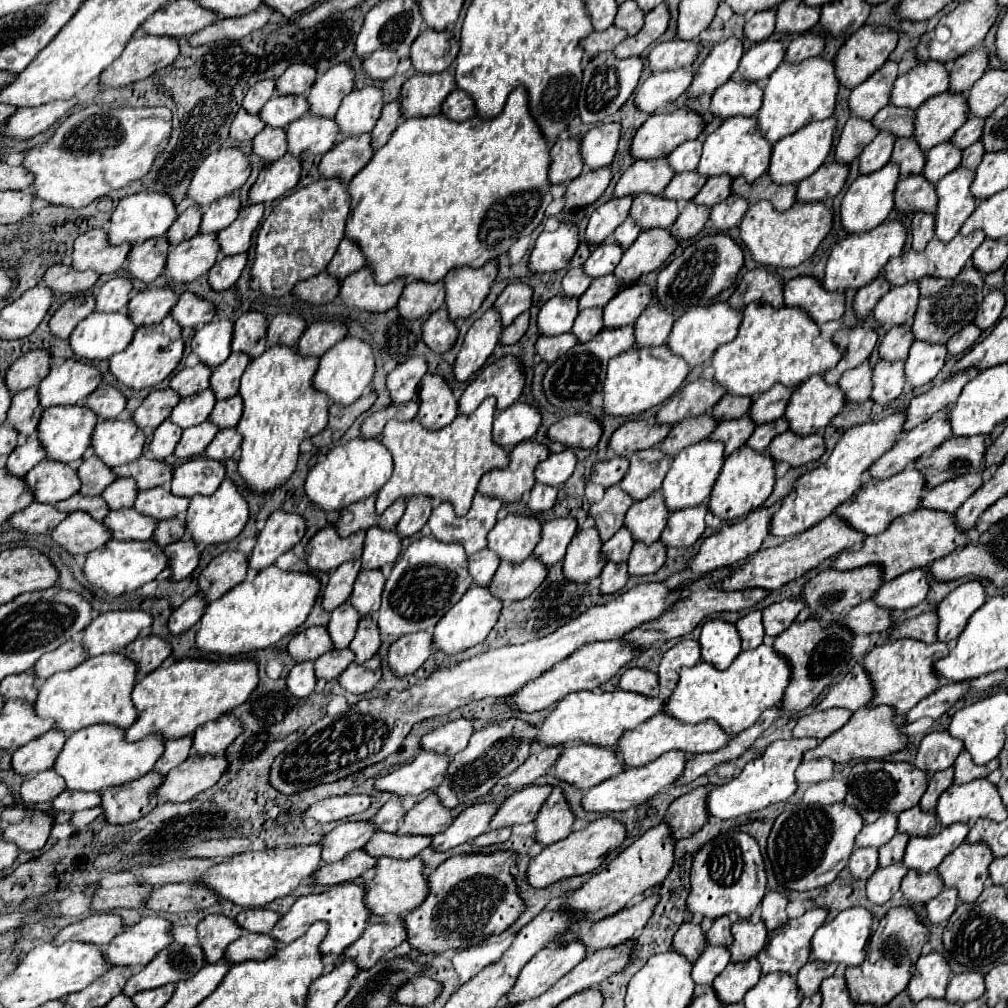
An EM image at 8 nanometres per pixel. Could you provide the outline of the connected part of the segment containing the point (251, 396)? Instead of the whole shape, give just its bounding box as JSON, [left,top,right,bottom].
[236,345,330,493]

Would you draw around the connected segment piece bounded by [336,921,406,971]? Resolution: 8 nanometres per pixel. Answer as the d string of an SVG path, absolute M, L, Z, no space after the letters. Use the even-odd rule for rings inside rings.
M402 921L388 925L388 923L376 923L376 925L368 925L364 929L364 933L358 937L358 941L354 941L336 961L336 965L340 961L350 959L352 963L358 965L360 971L372 969L382 957L384 953L392 951L394 947L398 947L402 941L406 941L406 929L402 925Z

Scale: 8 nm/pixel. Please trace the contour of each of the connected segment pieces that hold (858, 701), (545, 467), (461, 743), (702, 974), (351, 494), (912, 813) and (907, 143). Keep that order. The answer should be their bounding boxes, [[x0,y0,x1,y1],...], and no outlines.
[[816,663,870,713],[536,449,576,485],[420,719,474,757],[692,945,730,985],[306,437,392,511],[898,805,940,835],[892,137,926,177]]

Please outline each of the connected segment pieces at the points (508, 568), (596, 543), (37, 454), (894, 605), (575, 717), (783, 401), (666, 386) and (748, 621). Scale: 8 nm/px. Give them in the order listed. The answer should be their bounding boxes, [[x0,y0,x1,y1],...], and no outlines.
[[488,557,548,603],[564,527,608,583],[6,437,46,477],[874,569,928,609],[534,689,664,747],[750,385,796,425],[604,345,690,415],[734,611,764,651]]

